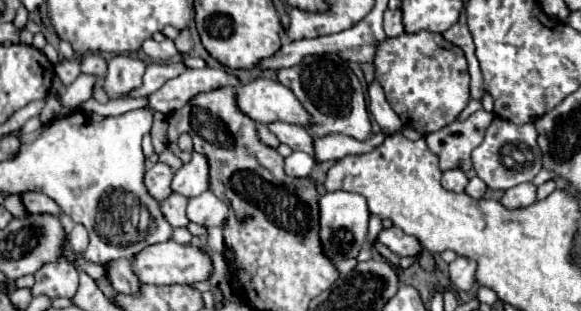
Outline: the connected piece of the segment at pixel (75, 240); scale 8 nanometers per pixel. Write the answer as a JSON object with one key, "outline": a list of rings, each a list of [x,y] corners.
{"outline":[[[76,224],[68,236],[69,244],[72,249],[83,254],[89,244],[89,235],[82,224]]]}

